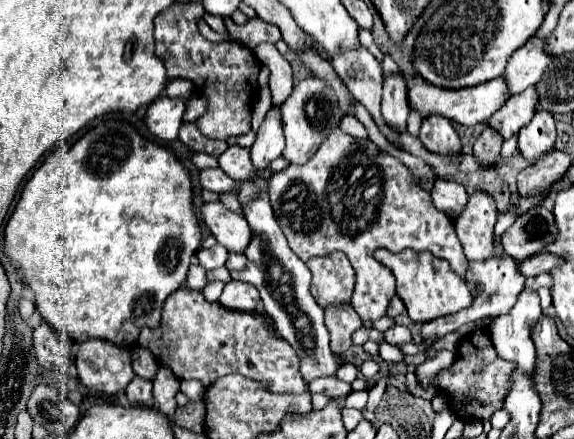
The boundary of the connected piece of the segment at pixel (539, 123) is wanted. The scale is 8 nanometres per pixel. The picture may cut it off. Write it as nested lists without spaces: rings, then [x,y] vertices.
[[[541,110],[527,126],[523,126],[523,130],[519,130],[519,152],[525,160],[533,160],[545,152],[551,152],[555,148],[555,140],[557,128],[553,114]]]

